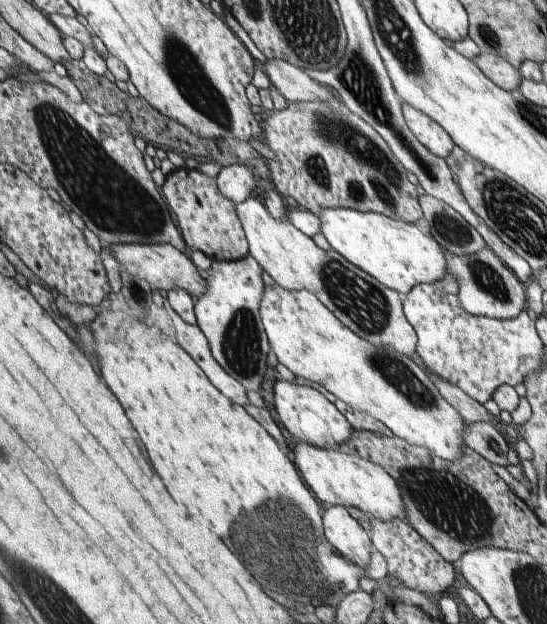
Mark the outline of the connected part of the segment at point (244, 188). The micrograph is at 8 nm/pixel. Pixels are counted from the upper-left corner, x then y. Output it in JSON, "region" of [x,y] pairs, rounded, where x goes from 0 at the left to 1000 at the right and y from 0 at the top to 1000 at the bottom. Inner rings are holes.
{"region":[[[452,264],[406,268],[395,292],[402,308],[426,325],[446,324],[468,311],[466,282]]]}

